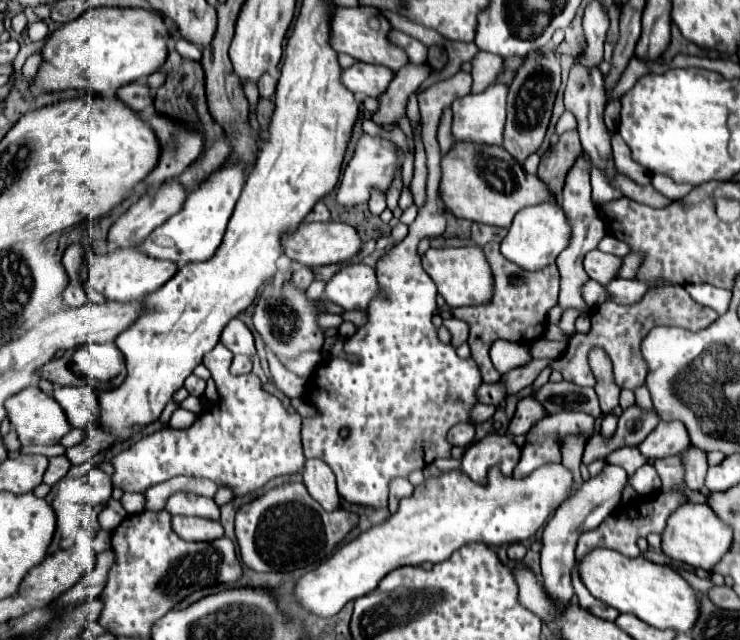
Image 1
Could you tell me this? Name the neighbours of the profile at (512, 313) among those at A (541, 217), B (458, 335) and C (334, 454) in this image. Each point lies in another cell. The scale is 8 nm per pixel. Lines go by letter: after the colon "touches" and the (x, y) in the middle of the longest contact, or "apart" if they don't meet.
A: touches (517, 263)
B: touches (467, 326)
C: touches (478, 368)

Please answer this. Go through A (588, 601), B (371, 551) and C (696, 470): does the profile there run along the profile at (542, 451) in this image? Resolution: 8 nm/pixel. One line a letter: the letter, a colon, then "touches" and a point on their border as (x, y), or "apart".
A: apart
B: touches (534, 470)
C: apart

